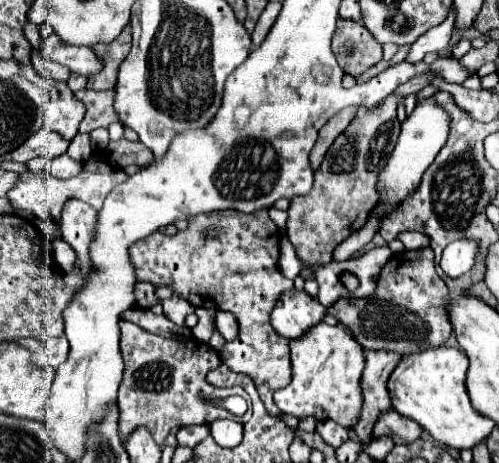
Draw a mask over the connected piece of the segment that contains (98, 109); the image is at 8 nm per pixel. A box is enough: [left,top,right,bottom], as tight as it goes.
[73,90,119,132]

